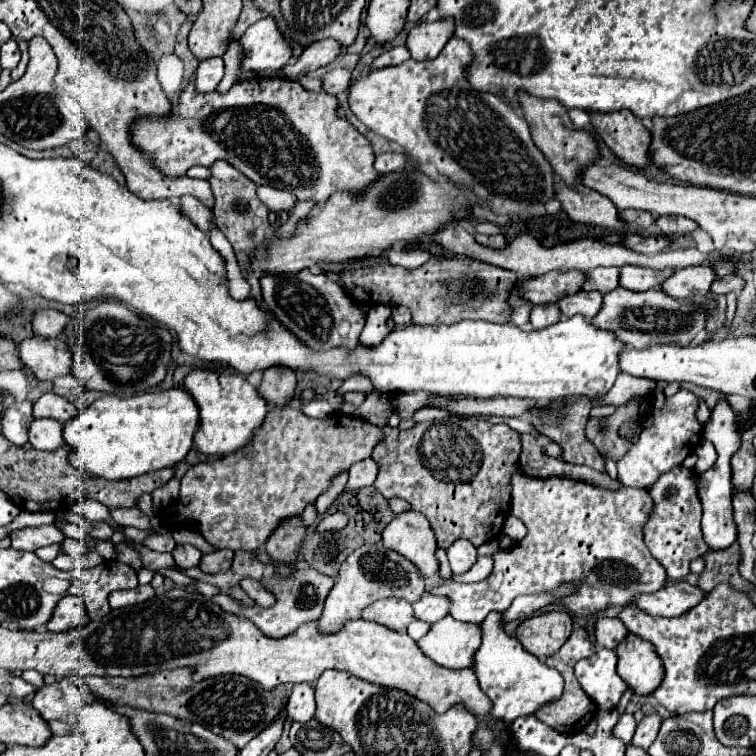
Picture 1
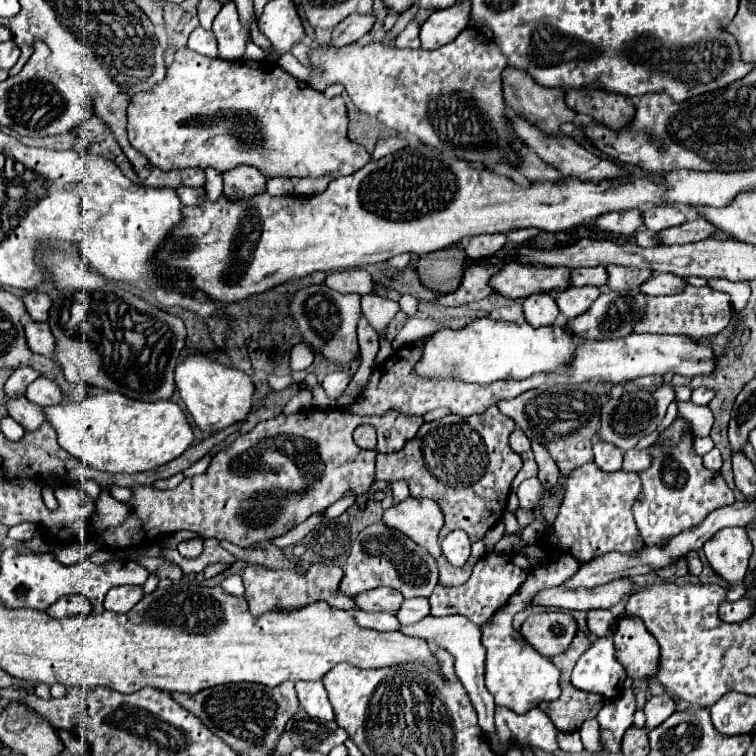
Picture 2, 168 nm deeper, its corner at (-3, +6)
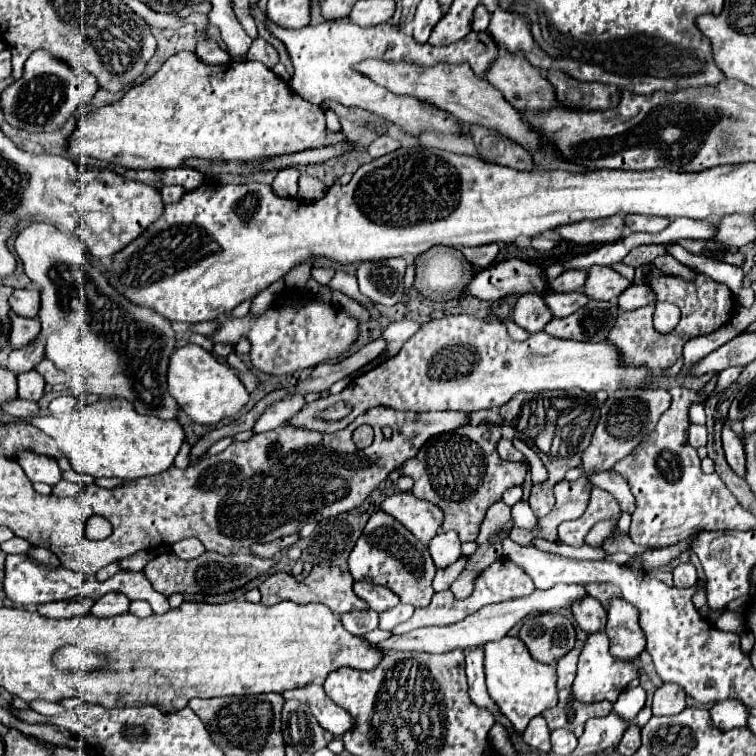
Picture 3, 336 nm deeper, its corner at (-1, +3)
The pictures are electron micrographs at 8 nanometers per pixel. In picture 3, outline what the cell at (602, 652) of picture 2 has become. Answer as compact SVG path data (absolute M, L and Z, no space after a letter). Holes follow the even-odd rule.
M603 631L589 635L589 639L585 641L585 647L579 655L579 665L577 665L577 679L573 683L573 699L579 699L583 703L595 703L595 701L611 701L615 703L617 697L621 695L621 691L639 677L639 671L633 663L623 661L623 659L615 659L609 653L609 641L607 635ZM587 659L587 665L585 665Z

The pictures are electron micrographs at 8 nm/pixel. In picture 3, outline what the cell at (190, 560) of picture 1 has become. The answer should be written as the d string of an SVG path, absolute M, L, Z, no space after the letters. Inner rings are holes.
M195 537L181 539L181 541L177 541L175 545L171 545L171 549L173 549L173 553L175 553L177 557L181 557L181 559L185 559L185 561L195 559L195 557L199 557L199 555L205 553L203 543L201 543L199 539L195 539Z

